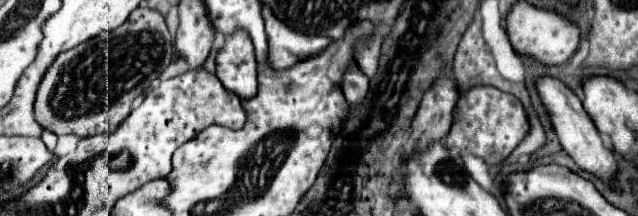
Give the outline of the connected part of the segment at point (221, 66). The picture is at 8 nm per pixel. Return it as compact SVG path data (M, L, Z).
M247 35L225 39L217 55L217 77L229 93L235 93L243 101L257 95L257 63Z

